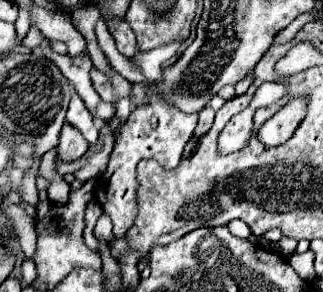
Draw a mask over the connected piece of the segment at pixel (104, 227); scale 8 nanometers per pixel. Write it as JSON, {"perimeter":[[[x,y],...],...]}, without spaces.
{"perimeter":[[[101,216],[99,220],[97,220],[97,224],[95,224],[95,230],[93,230],[93,234],[95,234],[95,238],[97,240],[103,240],[103,242],[113,242],[113,232],[111,232],[111,220],[109,220],[109,216]]]}

